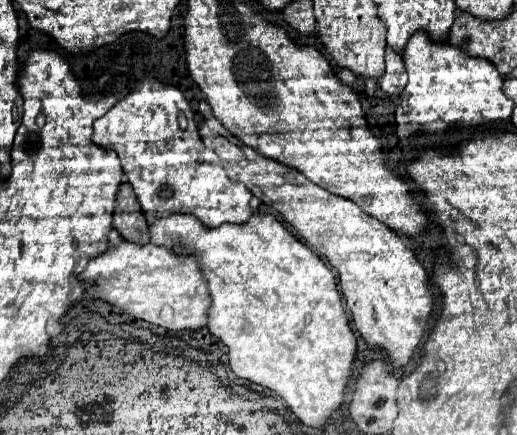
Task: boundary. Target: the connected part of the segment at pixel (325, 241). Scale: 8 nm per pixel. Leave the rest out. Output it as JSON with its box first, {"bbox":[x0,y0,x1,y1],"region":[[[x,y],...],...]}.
{"bbox":[200,114,432,368],"region":[[[210,114],[200,122],[200,138],[202,142],[212,148],[220,156],[220,164],[224,166],[230,180],[244,184],[258,200],[272,206],[282,214],[282,218],[304,238],[304,242],[318,254],[324,256],[326,262],[338,272],[340,290],[346,298],[346,306],[352,312],[352,320],[356,330],[362,334],[362,338],[370,346],[380,346],[386,350],[388,360],[394,368],[406,366],[410,356],[414,354],[416,346],[420,344],[428,316],[432,314],[432,294],[428,290],[428,274],[422,268],[422,264],[416,260],[414,252],[398,238],[396,232],[390,232],[386,224],[376,220],[374,216],[368,216],[348,198],[330,194],[326,188],[320,188],[318,184],[310,182],[302,172],[296,168],[290,168],[286,164],[278,164],[274,158],[266,158],[252,146],[242,144],[242,140],[234,138],[222,124]]]}

